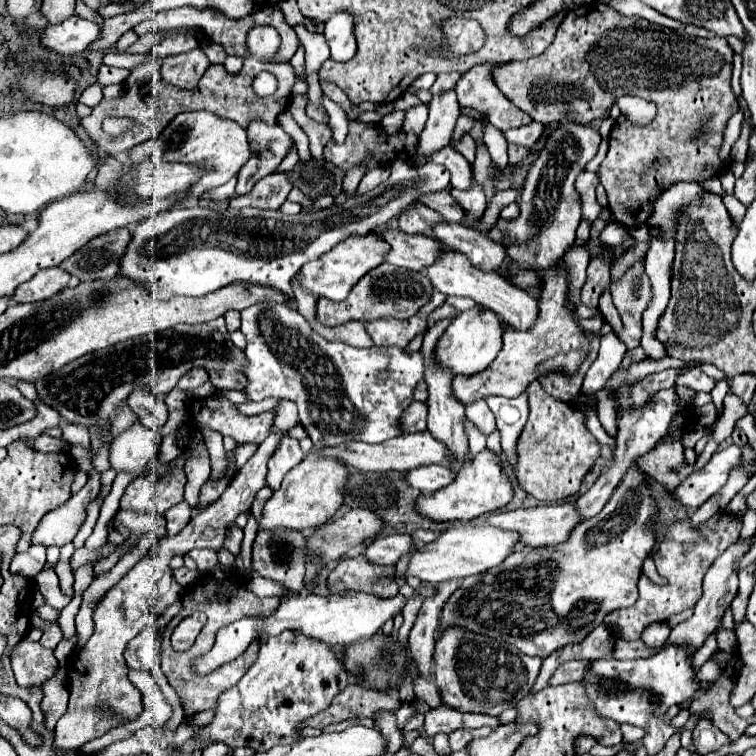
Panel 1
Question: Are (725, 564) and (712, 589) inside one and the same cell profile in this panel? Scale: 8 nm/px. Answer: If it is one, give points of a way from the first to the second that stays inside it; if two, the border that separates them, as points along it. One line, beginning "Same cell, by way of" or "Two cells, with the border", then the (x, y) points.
Same cell, by way of (721, 577)

